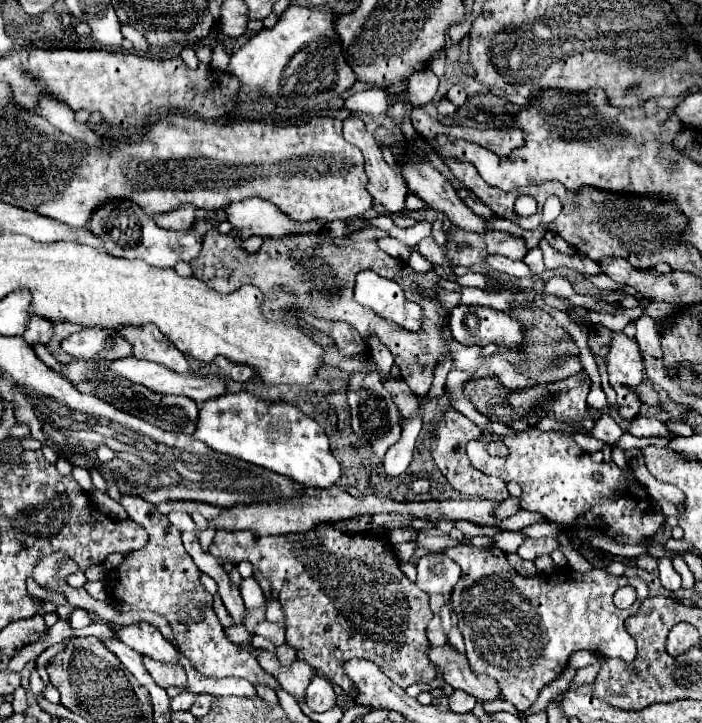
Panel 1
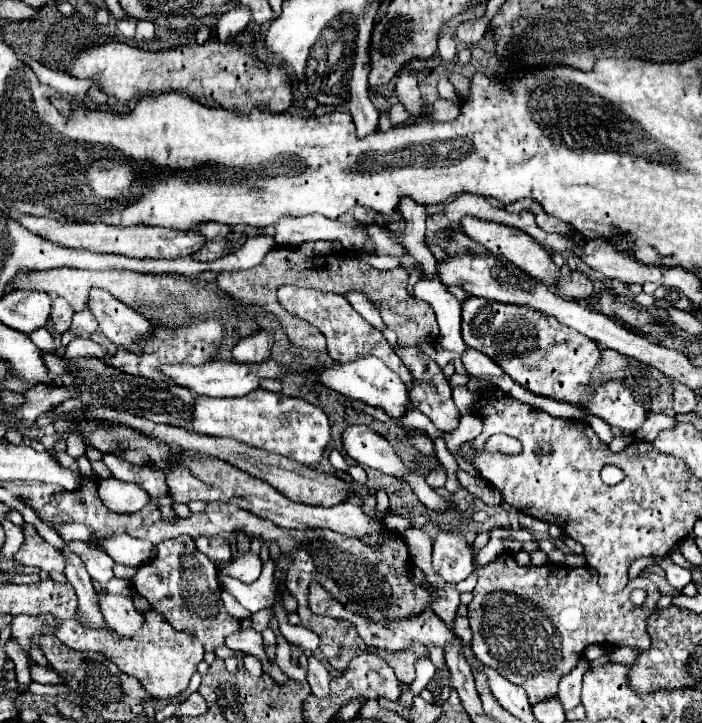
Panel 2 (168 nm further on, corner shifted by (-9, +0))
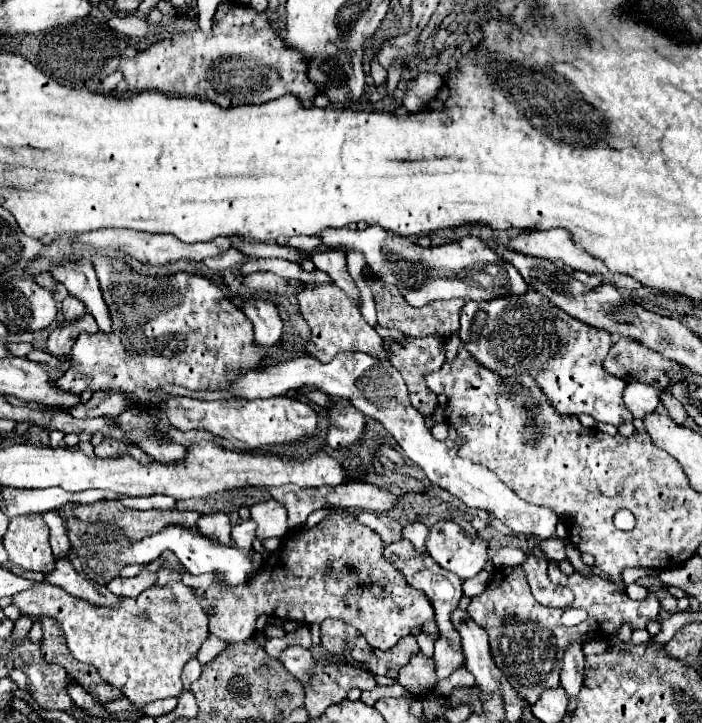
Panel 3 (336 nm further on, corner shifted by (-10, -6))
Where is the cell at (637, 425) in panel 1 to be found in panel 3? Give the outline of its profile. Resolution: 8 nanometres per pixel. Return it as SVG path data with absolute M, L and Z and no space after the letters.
M529 288L529 292L521 296L513 294L509 298L495 298L491 302L467 302L461 310L459 338L469 354L473 354L485 368L497 372L499 376L519 376L523 372L531 374L551 400L551 406L559 410L559 414L589 414L597 422L615 426L619 426L623 420L633 420L623 404L623 388L627 382L611 376L603 368L603 360L613 344L611 336L603 330L595 330L571 318L567 312L553 306L549 298L535 292L533 288Z

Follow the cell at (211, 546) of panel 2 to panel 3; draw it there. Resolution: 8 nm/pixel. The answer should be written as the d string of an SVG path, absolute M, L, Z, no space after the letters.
M225 512L203 514L197 522L199 532L215 538L221 544L231 544L231 518Z

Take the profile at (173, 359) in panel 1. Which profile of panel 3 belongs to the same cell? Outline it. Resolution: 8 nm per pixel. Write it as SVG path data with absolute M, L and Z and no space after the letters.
M81 258L75 262L53 264L49 272L55 280L59 280L69 290L69 294L75 294L87 306L87 312L95 316L99 330L109 334L111 318L109 318L107 304L103 302L103 296L99 290L99 280L97 280L91 260Z

